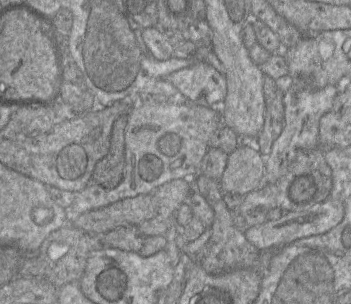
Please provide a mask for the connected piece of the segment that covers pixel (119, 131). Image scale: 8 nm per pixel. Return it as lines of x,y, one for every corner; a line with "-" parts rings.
128,114
120,115
114,122
108,154
94,169
92,182
106,189
116,188
124,178
125,167
125,129

